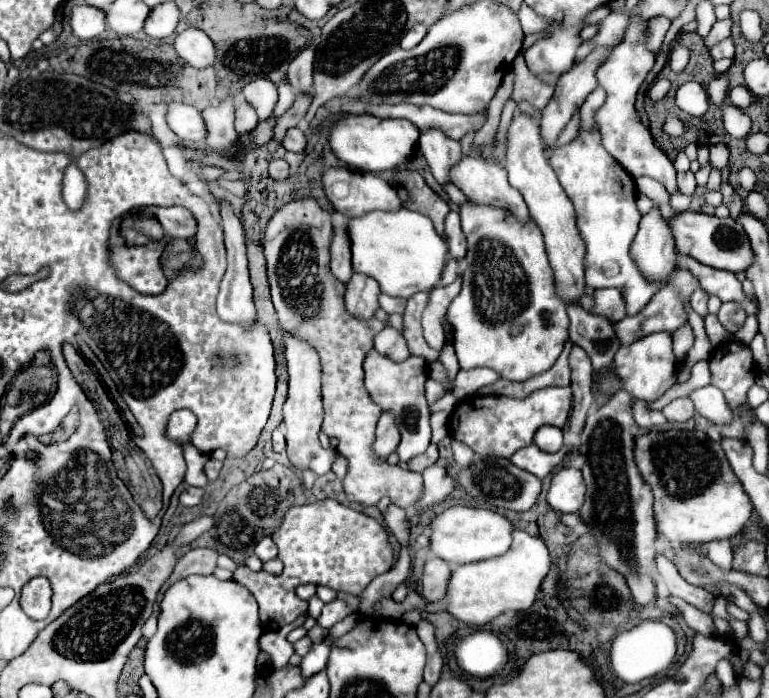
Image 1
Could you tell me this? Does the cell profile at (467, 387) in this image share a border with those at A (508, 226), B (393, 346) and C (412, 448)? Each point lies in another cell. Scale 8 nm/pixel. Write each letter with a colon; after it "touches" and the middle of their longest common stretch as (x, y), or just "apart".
A: touches (485, 367)
B: apart
C: apart

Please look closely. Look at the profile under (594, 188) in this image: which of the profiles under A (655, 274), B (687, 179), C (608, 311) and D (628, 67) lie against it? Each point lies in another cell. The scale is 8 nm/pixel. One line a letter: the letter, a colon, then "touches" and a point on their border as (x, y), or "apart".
A: touches (634, 261)
B: apart
C: touches (619, 291)
D: touches (613, 156)

